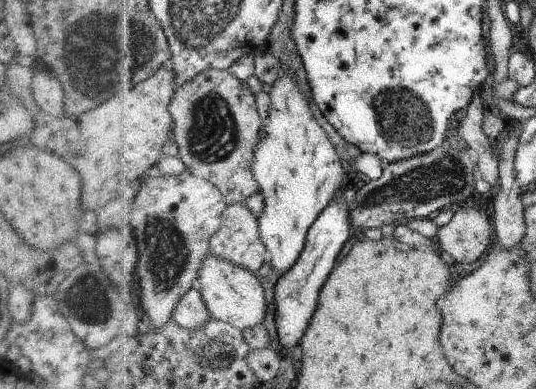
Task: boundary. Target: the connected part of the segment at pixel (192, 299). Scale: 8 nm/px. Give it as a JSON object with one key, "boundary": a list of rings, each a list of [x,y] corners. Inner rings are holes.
{"boundary":[[[197,287],[191,288],[174,311],[174,321],[182,329],[199,328],[213,318],[212,311],[207,305],[202,291]]]}

